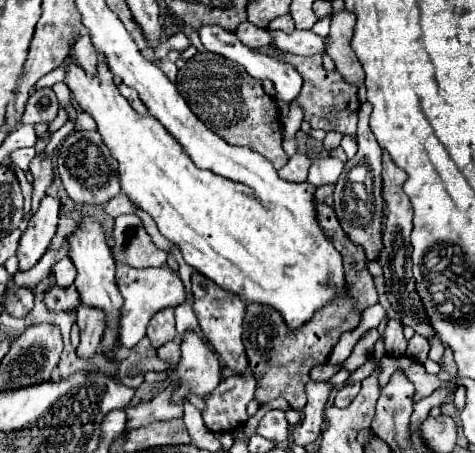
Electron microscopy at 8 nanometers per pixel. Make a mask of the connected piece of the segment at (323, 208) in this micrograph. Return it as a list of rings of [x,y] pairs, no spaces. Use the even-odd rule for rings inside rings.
[[[318,204],[316,208],[318,212],[318,222],[324,228],[326,236],[334,242],[336,250],[342,254],[344,258],[344,270],[346,270],[346,282],[350,286],[350,294],[352,298],[338,298],[332,304],[324,306],[322,310],[318,310],[314,314],[314,318],[304,324],[300,330],[290,330],[286,328],[284,320],[280,318],[280,314],[268,306],[262,304],[248,304],[246,306],[246,318],[244,318],[244,346],[246,346],[246,356],[250,362],[250,370],[252,376],[256,378],[256,400],[260,404],[266,404],[274,398],[286,396],[286,400],[292,406],[300,406],[300,410],[304,408],[302,400],[306,400],[304,394],[304,386],[310,380],[310,370],[318,364],[324,364],[330,356],[330,350],[334,348],[334,344],[338,342],[342,332],[348,332],[352,328],[356,328],[358,324],[358,312],[374,306],[378,302],[378,294],[376,294],[376,286],[374,280],[366,268],[366,256],[364,250],[350,242],[350,238],[344,234],[344,230],[340,228],[340,222],[334,214],[334,210],[326,204]]]

